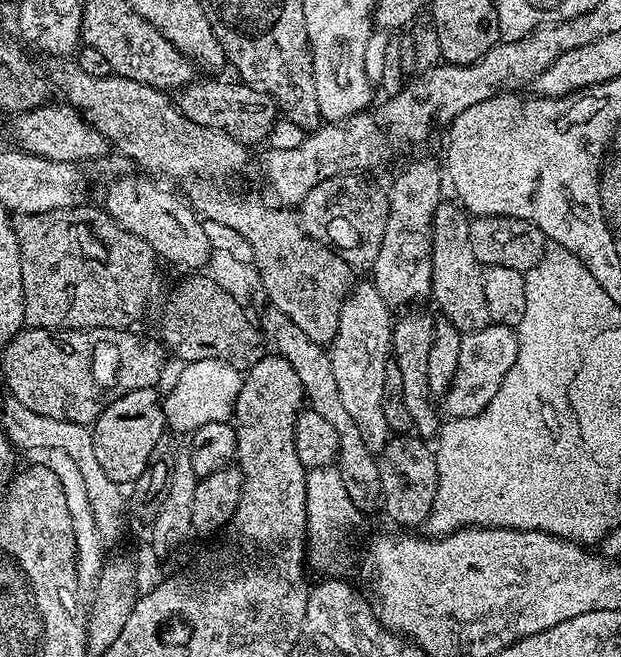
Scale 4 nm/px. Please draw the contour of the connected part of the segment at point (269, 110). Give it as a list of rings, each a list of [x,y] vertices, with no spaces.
[[[204,80],[184,85],[175,89],[174,103],[176,109],[190,122],[198,122],[198,126],[210,126],[210,130],[222,130],[222,134],[230,134],[240,144],[253,146],[268,136],[268,131],[278,120],[278,109],[275,102],[262,90],[252,88],[243,82],[227,84],[224,80]]]

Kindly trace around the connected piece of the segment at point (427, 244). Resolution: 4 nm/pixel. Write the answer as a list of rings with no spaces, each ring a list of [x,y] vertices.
[[[416,160],[413,164],[408,164],[400,173],[395,173],[392,176],[392,185],[390,186],[390,194],[388,195],[388,217],[386,218],[386,226],[384,227],[384,233],[382,234],[382,250],[378,250],[378,258],[370,266],[371,283],[376,285],[378,294],[382,294],[382,298],[389,306],[395,306],[395,304],[408,304],[404,306],[412,306],[415,300],[428,300],[432,294],[432,219],[434,218],[434,210],[442,202],[442,196],[440,196],[440,176],[442,180],[442,168],[436,164],[427,164],[424,160]]]

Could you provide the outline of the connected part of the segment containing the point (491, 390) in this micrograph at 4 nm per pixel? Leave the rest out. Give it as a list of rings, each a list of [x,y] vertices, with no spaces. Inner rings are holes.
[[[487,324],[480,332],[465,332],[461,335],[462,351],[458,354],[458,370],[448,393],[442,398],[442,404],[452,418],[470,418],[477,416],[498,394],[502,378],[510,374],[510,366],[518,356],[518,338],[516,332],[504,324]]]

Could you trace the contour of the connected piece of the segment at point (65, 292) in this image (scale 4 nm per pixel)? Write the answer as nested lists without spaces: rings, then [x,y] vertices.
[[[103,207],[84,208],[55,208],[42,214],[30,214],[29,216],[16,216],[14,227],[18,246],[20,247],[20,261],[22,262],[22,290],[24,291],[24,318],[33,328],[122,328],[125,330],[133,327],[132,323],[144,312],[148,304],[148,295],[152,292],[152,279],[156,276],[156,264],[158,257],[156,251],[142,238],[130,234],[130,230],[122,230],[114,218],[104,211]]]

